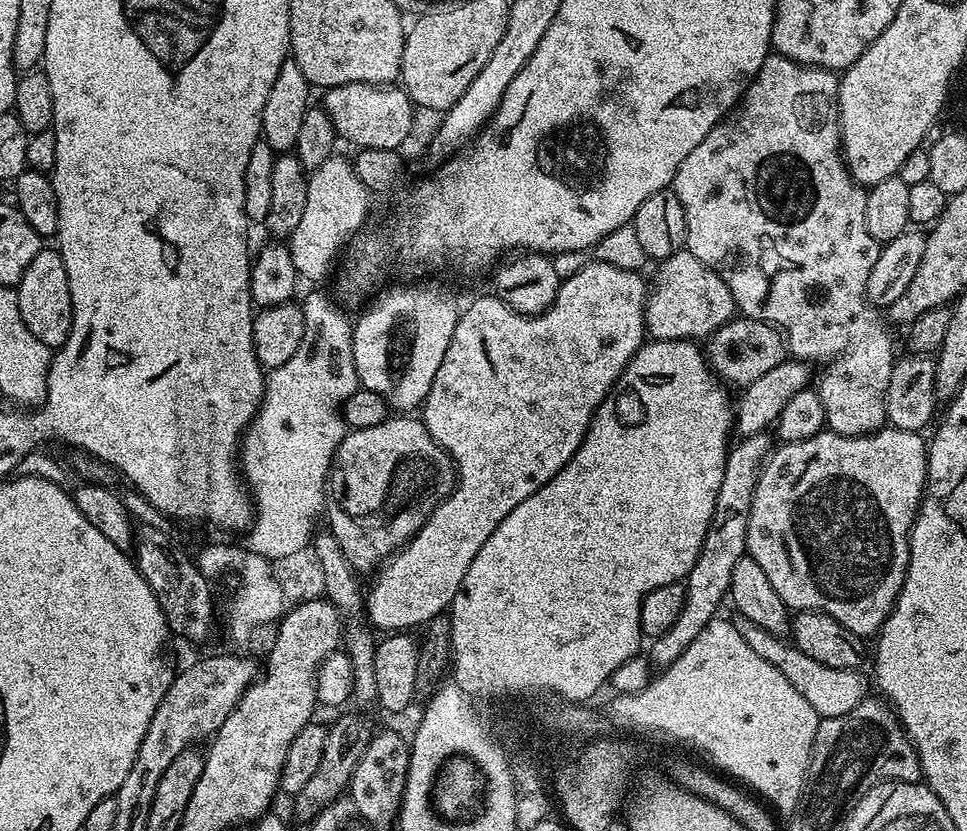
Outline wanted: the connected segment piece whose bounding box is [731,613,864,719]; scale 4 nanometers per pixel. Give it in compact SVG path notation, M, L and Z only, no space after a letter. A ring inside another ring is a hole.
M737 613L732 619L732 625L738 634L745 639L746 644L750 646L758 658L770 662L776 669L782 671L790 686L798 691L798 694L810 703L816 715L821 719L826 717L841 717L854 710L854 706L860 704L863 700L863 693L860 693L860 672L853 669L825 666L822 662L817 662L808 654L798 650L789 639L782 638L783 635L766 630L752 622L745 615Z

